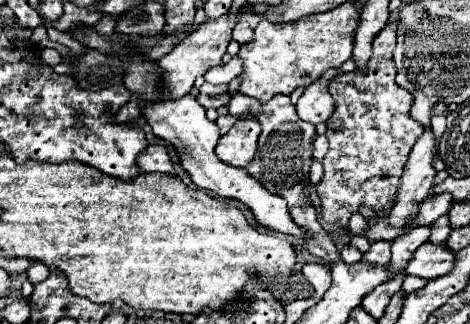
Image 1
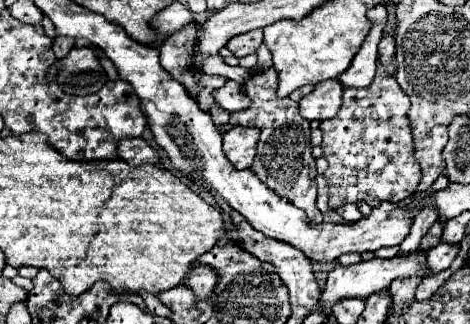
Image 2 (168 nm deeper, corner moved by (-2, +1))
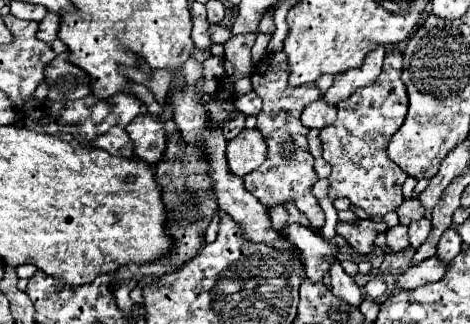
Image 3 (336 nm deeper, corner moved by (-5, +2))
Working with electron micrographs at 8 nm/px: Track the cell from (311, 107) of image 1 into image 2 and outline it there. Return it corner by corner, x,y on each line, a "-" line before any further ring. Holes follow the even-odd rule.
338,79
318,83
310,95
300,99
300,115
308,121
330,119
340,109
340,95
342,87

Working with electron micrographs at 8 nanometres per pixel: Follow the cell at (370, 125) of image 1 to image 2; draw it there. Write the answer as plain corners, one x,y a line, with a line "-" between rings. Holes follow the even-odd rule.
392,35
382,37
380,41
380,55
378,55
378,71
370,87
364,89
344,89
342,93
342,107
336,113
336,117
326,119
320,123
322,129
322,155
328,161
328,169
324,173
328,183
328,205
332,209
342,207
344,203
358,203
366,201
370,207
378,207
382,201
398,203
406,197
410,197
420,183
420,167
416,167
416,161
412,159
412,135
410,135
410,123
408,123
408,107
410,99
404,95
404,91
396,83
396,43

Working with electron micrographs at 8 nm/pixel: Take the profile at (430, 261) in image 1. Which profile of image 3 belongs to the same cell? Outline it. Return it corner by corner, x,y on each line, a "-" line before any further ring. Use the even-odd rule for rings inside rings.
285,52
267,54
251,74
253,92
257,92
263,100
263,108
257,114
257,130
267,142
267,158
257,170
247,174
243,180
247,190
251,190
251,194
255,194
263,206
271,208
281,206
283,202
295,202
295,206
309,218
311,225
315,229
321,229
325,224
325,214
317,198
311,194
311,188
317,182
317,174
313,170
313,156
309,154
307,144
309,130
299,122
305,104
319,100
321,94
315,84
291,88
287,84
287,76
289,66

